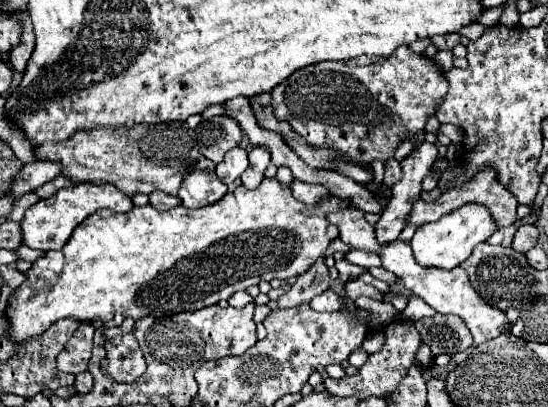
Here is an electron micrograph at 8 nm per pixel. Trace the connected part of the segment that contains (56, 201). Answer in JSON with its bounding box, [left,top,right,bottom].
[21,183,133,251]

